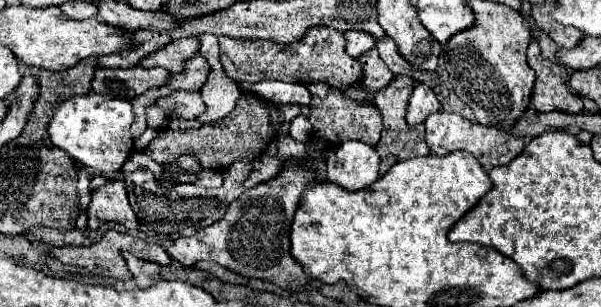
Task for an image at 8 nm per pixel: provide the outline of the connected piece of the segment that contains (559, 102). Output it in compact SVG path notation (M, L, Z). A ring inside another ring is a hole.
M529 45L527 63L535 71L535 85L531 93L531 107L547 111L565 111L581 113L583 101L567 87L567 71L563 65L557 65L539 53L539 45Z

